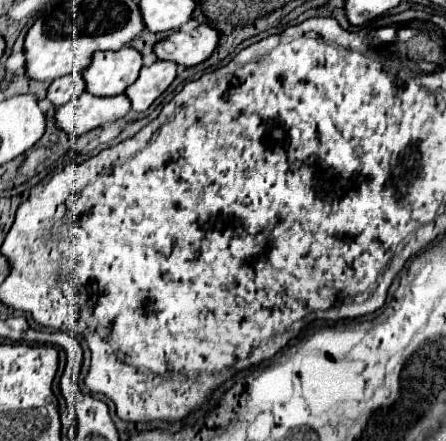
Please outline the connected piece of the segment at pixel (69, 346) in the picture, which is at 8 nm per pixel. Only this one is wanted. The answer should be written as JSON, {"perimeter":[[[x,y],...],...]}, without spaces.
{"perimeter":[[[61,333],[61,339],[63,339],[61,347],[67,351],[67,357],[69,357],[67,373],[79,373],[79,369],[83,365],[83,349],[81,349],[81,345],[73,337],[69,337],[65,333]]]}

